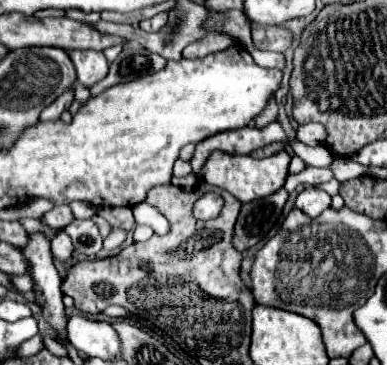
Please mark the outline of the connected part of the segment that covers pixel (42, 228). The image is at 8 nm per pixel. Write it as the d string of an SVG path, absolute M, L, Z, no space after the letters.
M22 218L19 222L24 226L28 233L42 232L48 237L48 241L52 241L56 235L54 235L54 229L50 229L46 223L42 223L39 220L32 218Z

